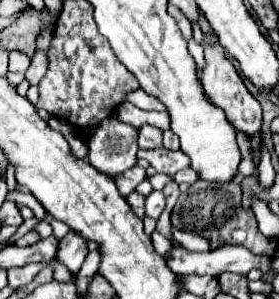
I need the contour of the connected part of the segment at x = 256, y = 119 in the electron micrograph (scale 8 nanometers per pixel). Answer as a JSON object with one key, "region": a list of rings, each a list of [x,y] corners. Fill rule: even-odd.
{"region":[[[204,38],[202,42],[204,46],[204,60],[206,60],[206,66],[202,70],[202,86],[210,98],[210,102],[214,102],[216,106],[222,106],[226,118],[232,122],[232,126],[240,132],[246,132],[252,140],[252,148],[254,148],[254,162],[258,164],[258,142],[262,138],[262,132],[260,132],[260,124],[262,124],[262,108],[260,108],[260,102],[246,90],[240,74],[236,72],[234,64],[230,62],[228,54],[224,52],[224,48],[220,46],[220,42],[208,42]]]}

